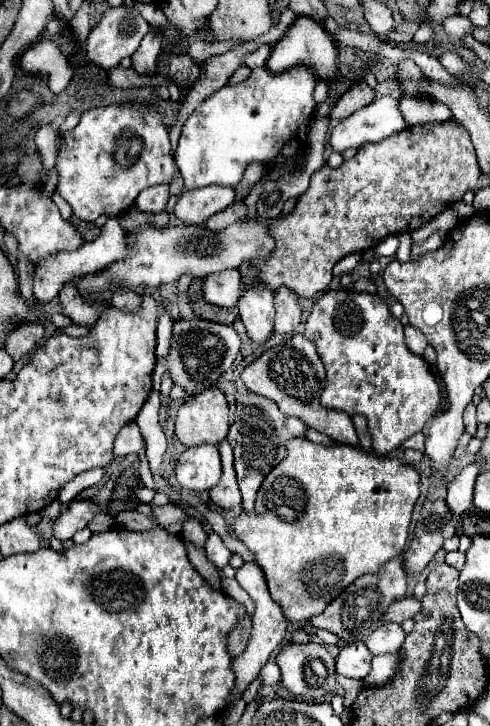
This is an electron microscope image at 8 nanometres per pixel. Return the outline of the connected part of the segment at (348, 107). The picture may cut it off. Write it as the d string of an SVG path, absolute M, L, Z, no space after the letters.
M359 82L339 98L339 102L331 110L331 118L343 120L343 118L351 116L353 112L361 110L363 106L371 104L373 98L375 98L375 92L367 86L367 82Z

